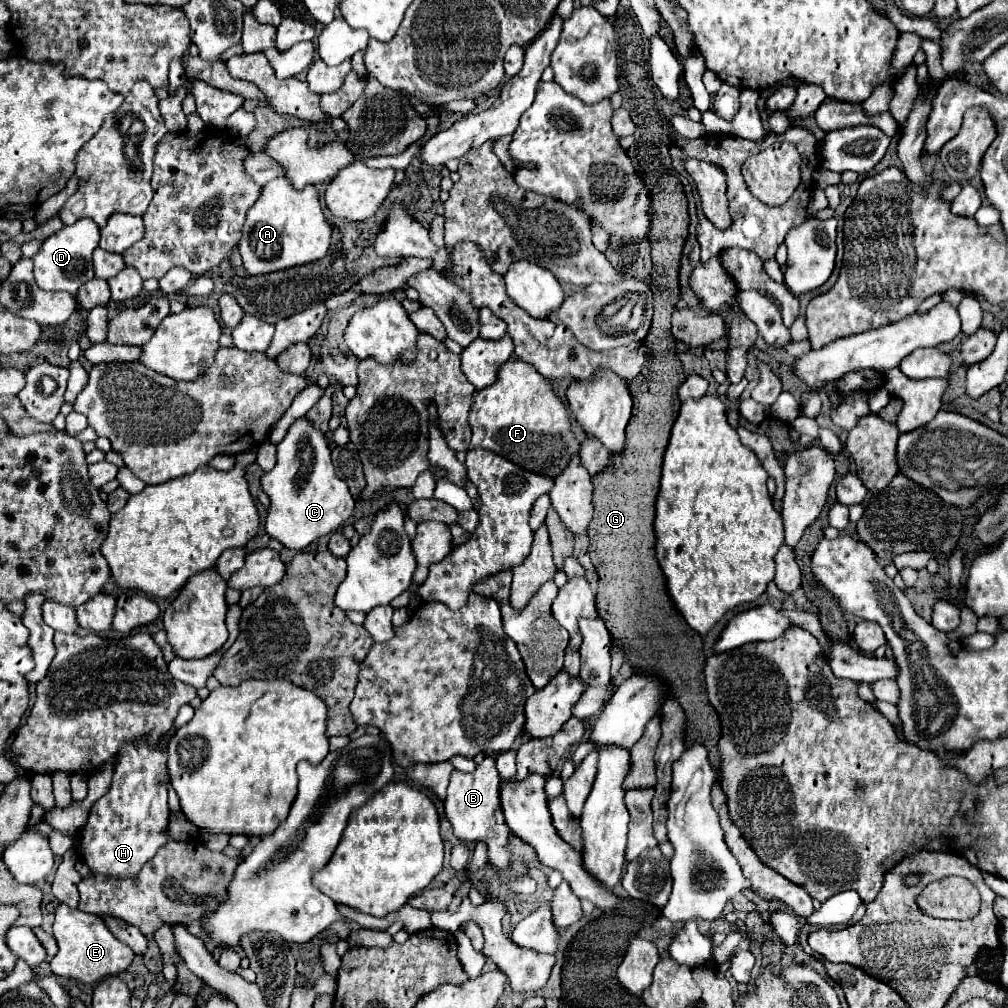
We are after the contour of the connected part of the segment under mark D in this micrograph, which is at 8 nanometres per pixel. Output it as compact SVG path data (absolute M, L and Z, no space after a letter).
M82 218L72 226L64 226L56 234L44 240L40 250L32 256L34 262L34 280L42 290L68 290L74 296L78 288L94 278L92 270L92 250L98 246L100 228L90 218Z

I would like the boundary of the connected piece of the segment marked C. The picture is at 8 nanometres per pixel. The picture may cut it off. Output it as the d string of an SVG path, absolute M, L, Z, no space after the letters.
M302 416L290 426L284 440L276 446L276 464L272 470L264 472L264 476L260 480L262 490L268 494L268 498L272 502L272 506L268 510L268 518L266 518L266 532L272 538L280 540L290 550L302 550L316 538L334 532L350 518L350 514L354 510L354 498L350 496L348 486L336 478L330 454L332 454L332 450L330 450L326 432L316 428L310 418Z

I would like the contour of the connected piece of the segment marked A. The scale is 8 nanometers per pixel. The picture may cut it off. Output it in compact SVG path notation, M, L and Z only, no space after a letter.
M274 178L262 188L260 200L246 214L238 252L246 272L250 276L258 276L324 258L330 248L330 236L332 226L322 214L316 186L306 186L302 192L298 192L290 188L286 180Z

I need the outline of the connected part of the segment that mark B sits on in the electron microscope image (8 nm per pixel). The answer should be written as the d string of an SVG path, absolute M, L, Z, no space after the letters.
M486 756L486 760L478 764L476 770L470 774L454 770L450 776L450 786L448 786L448 796L444 800L444 806L456 838L462 842L484 840L488 844L490 864L494 864L496 868L506 868L512 862L510 852L506 850L510 828L506 826L500 808L500 780L502 778L490 756Z

